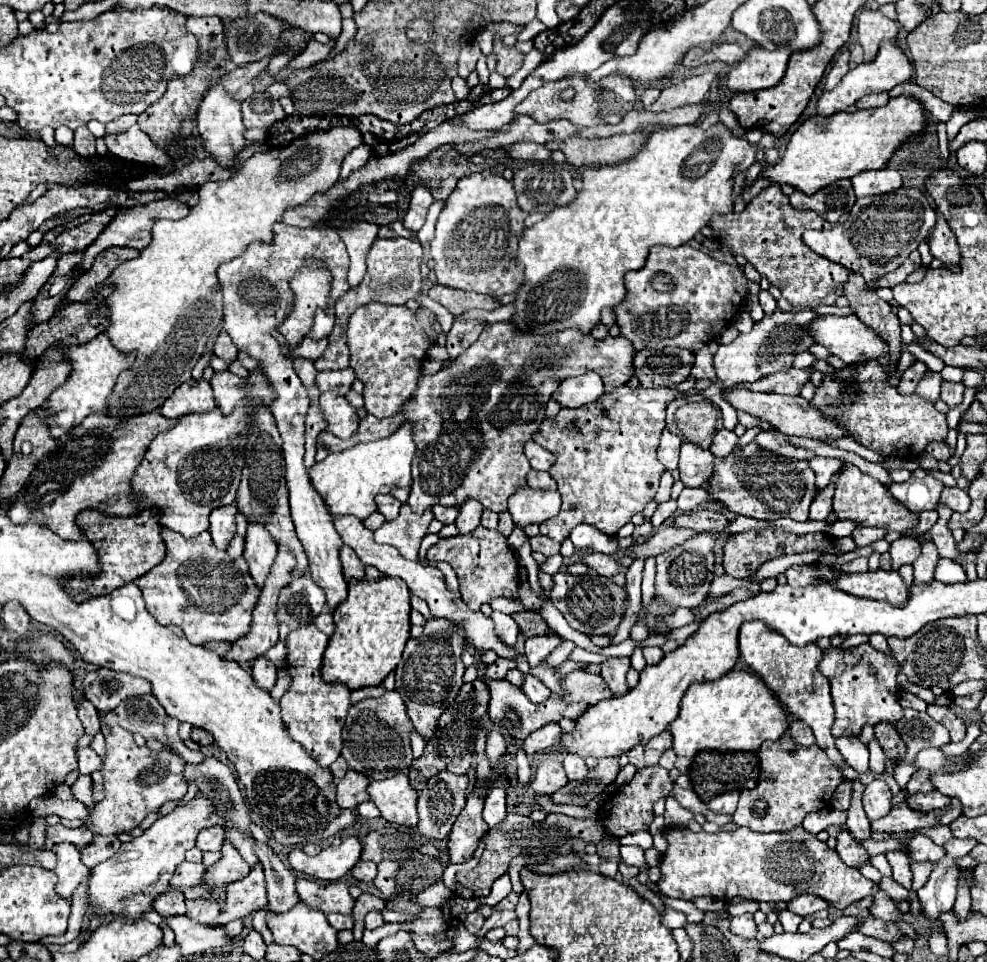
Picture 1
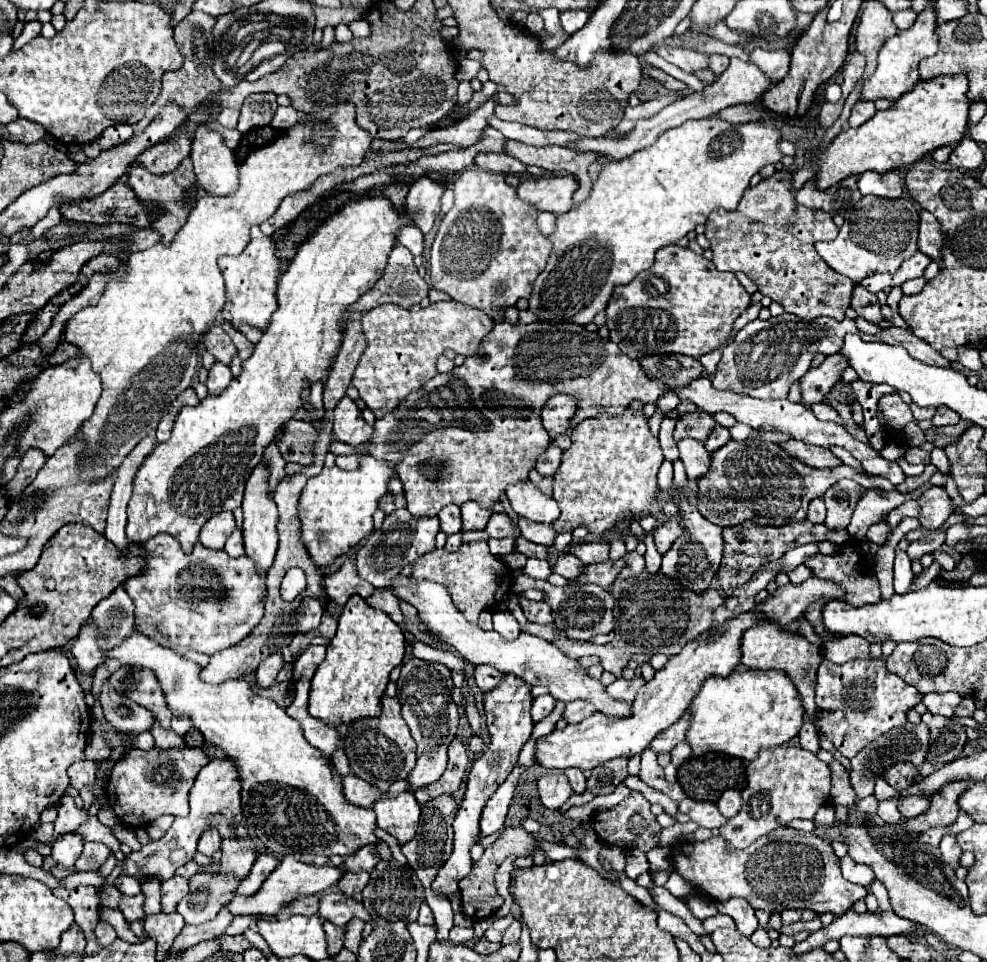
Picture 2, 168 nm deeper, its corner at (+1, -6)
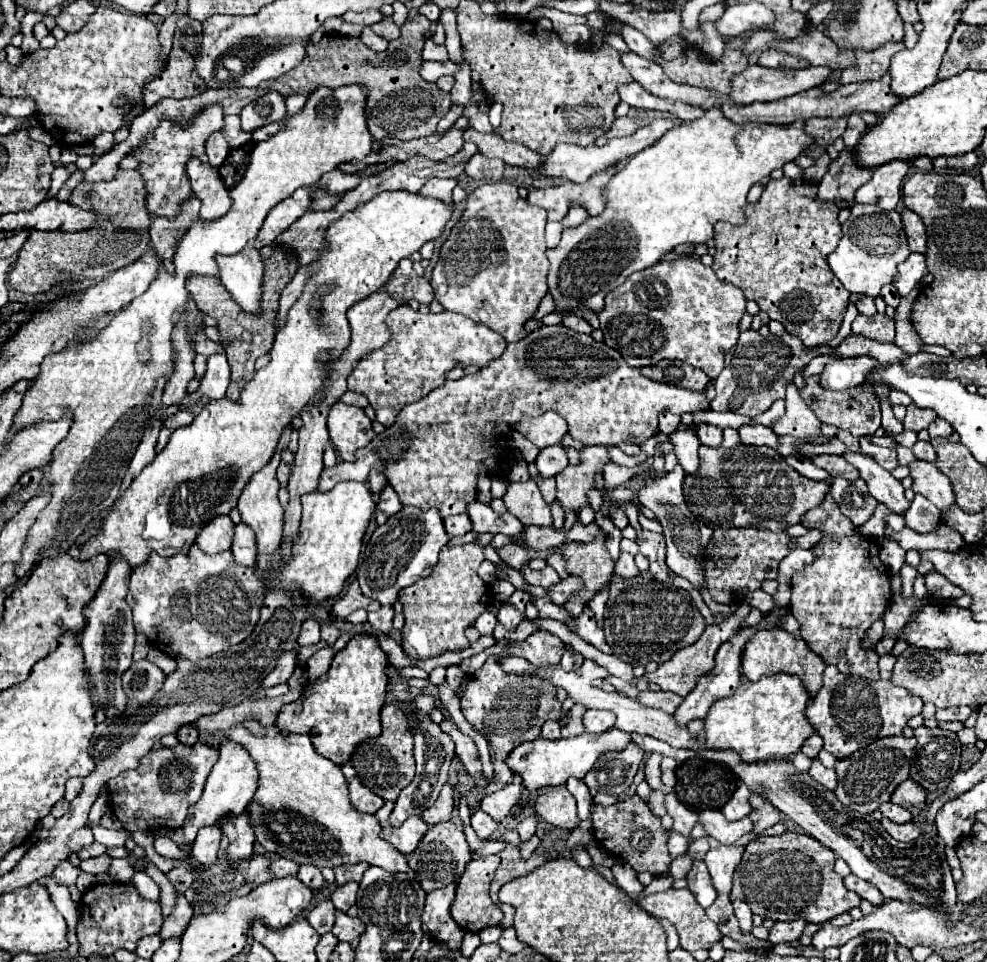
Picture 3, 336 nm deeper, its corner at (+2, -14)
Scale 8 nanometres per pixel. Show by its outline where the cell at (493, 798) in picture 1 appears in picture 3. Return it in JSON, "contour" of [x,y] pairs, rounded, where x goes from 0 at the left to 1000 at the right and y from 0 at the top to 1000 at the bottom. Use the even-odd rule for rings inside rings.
{"contour":[[[482,842],[480,846],[478,846],[478,861],[480,861],[480,865],[484,867],[484,871],[488,871],[488,873],[494,873],[498,867],[501,867],[501,863],[505,861],[505,854],[498,850],[498,848],[494,848],[492,844],[488,844],[488,842]]]}

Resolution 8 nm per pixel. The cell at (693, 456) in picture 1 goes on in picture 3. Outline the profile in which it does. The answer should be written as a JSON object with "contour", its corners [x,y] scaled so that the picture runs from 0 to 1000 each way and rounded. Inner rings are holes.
{"contour":[[[689,443],[683,451],[679,451],[679,459],[683,462],[683,472],[693,491],[703,493],[707,486],[707,466],[709,466],[705,449],[697,447],[695,443]]]}

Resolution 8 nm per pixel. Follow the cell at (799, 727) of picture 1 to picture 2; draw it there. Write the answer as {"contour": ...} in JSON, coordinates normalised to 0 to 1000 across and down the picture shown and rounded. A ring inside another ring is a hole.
{"contour":[[[818,748],[818,751],[812,755],[810,773],[812,773],[812,778],[816,778],[816,780],[820,780],[820,782],[824,782],[824,784],[830,782],[830,761],[828,761],[828,757],[826,757],[824,751]]]}

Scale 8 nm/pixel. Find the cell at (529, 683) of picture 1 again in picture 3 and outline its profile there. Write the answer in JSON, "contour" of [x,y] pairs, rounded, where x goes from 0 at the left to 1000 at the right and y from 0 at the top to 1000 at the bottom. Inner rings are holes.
{"contour":[[[565,748],[551,751],[549,759],[547,759],[547,765],[555,767],[555,769],[565,769],[567,767],[567,753],[565,753]]]}

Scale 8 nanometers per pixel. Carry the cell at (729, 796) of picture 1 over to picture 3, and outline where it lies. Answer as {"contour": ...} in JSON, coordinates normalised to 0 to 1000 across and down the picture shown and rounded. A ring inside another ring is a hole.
{"contour":[[[750,817],[744,823],[744,827],[732,838],[732,846],[738,852],[750,852],[750,850],[758,848],[762,844],[762,838],[758,834],[758,825],[760,825],[760,819],[758,817]]]}

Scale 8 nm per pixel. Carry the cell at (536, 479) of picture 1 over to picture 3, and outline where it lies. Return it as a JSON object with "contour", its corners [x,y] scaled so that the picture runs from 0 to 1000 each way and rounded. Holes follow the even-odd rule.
{"contour":[[[535,482],[535,489],[537,489],[537,497],[545,503],[551,520],[555,524],[559,524],[563,520],[563,501],[561,501],[561,497],[549,497],[543,489],[543,482]]]}

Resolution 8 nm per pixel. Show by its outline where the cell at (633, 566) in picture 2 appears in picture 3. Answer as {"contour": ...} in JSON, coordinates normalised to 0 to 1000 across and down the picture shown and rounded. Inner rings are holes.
{"contour":[[[628,576],[624,588],[622,588],[622,597],[628,599],[628,601],[642,601],[648,597],[644,584],[642,584],[642,578],[640,576]]]}

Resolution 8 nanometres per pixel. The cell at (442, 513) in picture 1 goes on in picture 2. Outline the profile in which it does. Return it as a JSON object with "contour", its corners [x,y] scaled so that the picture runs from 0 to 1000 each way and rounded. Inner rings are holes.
{"contour":[[[459,524],[451,526],[445,534],[445,541],[447,541],[447,551],[451,555],[463,555],[467,553],[467,530]]]}

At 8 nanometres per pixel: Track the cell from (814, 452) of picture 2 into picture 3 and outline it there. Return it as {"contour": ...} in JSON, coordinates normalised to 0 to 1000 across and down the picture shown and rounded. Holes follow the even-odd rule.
{"contour":[[[833,472],[833,474],[823,474],[821,478],[825,480],[825,484],[837,489],[843,497],[847,497],[847,495],[853,495],[853,497],[859,497],[859,499],[869,497],[869,489],[865,484],[861,484],[853,474]]]}

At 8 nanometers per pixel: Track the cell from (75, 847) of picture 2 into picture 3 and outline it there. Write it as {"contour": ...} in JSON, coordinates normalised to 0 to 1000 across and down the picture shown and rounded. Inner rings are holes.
{"contour":[[[81,861],[81,863],[77,863],[77,865],[73,867],[73,871],[69,871],[67,879],[69,879],[69,886],[71,886],[71,888],[79,888],[83,881],[93,879],[93,875],[95,875],[93,865],[91,865],[89,861]]]}

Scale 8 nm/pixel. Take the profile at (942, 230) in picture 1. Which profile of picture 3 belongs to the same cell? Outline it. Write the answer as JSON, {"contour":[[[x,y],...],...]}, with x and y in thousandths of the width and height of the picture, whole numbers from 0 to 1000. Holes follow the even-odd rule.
{"contour":[[[916,218],[914,229],[916,229],[922,260],[930,262],[930,264],[938,264],[938,258],[940,258],[938,256],[938,235],[936,235],[934,227],[924,218]]]}

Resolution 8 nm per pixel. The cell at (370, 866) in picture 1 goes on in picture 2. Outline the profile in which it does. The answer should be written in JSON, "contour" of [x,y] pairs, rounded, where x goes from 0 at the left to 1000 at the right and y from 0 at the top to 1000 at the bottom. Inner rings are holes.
{"contour":[[[352,906],[343,917],[341,917],[341,923],[350,929],[350,931],[358,931],[362,927],[366,927],[374,917],[374,906]]]}

